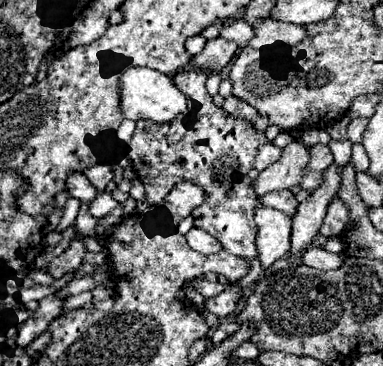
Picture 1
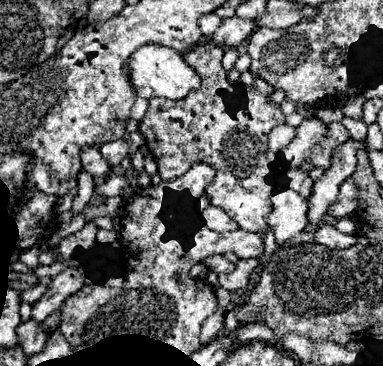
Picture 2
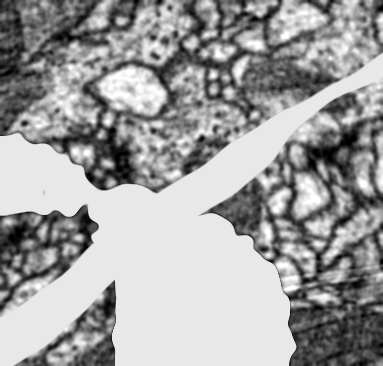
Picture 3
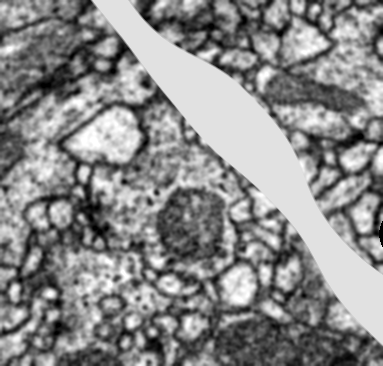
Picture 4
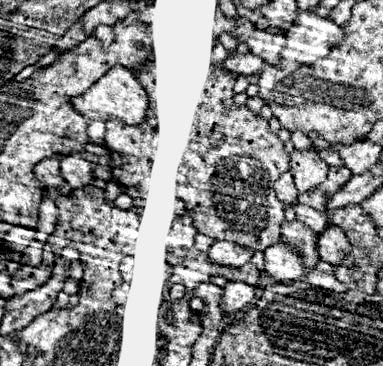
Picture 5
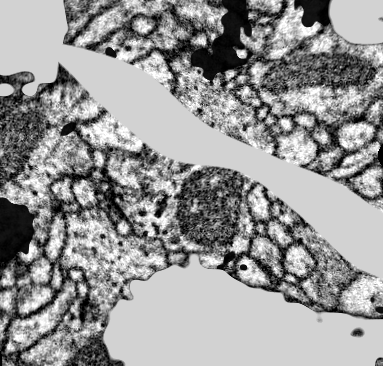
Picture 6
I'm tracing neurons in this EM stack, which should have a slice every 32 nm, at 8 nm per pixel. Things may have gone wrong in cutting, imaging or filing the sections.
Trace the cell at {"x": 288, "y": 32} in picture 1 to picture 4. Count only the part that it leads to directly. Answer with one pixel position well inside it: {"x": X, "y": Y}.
{"x": 267, "y": 46}

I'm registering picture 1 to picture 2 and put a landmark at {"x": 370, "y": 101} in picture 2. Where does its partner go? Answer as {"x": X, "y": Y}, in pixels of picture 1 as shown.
{"x": 354, "y": 122}

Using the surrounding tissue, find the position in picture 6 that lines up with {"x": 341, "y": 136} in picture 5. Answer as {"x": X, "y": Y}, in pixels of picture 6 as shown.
{"x": 335, "y": 116}

